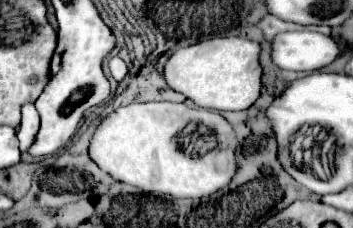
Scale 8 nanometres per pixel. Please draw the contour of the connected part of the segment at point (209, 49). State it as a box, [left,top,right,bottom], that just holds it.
[166,38,262,110]

